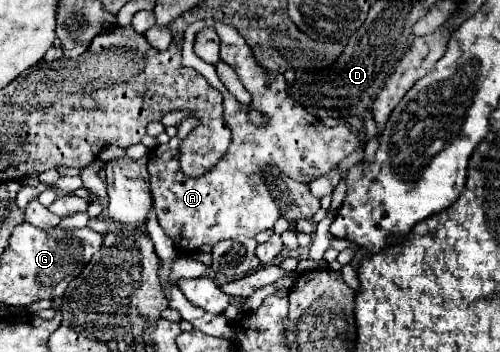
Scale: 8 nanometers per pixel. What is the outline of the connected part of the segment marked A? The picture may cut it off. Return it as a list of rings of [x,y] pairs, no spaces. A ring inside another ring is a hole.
[[[200,20],[190,24],[184,30],[182,62],[186,62],[184,66],[198,70],[208,83],[221,93],[223,116],[232,132],[232,142],[224,158],[218,162],[218,166],[214,166],[210,172],[204,172],[198,178],[188,178],[180,170],[178,160],[182,136],[188,136],[188,132],[196,126],[194,118],[184,118],[176,126],[178,134],[170,138],[168,144],[160,144],[148,154],[150,190],[158,214],[158,224],[166,230],[166,234],[174,240],[176,246],[184,246],[186,254],[196,252],[198,246],[204,244],[214,246],[220,240],[236,238],[240,234],[254,238],[258,232],[274,228],[274,222],[282,216],[282,212],[276,212],[276,202],[266,188],[262,166],[276,164],[282,173],[288,173],[294,180],[308,184],[314,178],[330,172],[338,162],[342,162],[360,146],[358,136],[352,134],[346,126],[326,128],[300,104],[292,102],[284,76],[266,74],[266,70],[254,60],[248,42],[244,42],[244,38],[240,38],[240,34],[232,26],[226,26],[218,20]],[[206,26],[214,28],[220,36],[220,60],[230,64],[238,74],[240,82],[246,86],[246,90],[250,90],[250,106],[268,118],[264,126],[254,126],[248,120],[248,108],[226,90],[226,86],[220,82],[216,74],[214,64],[208,64],[194,54],[194,38]]]

